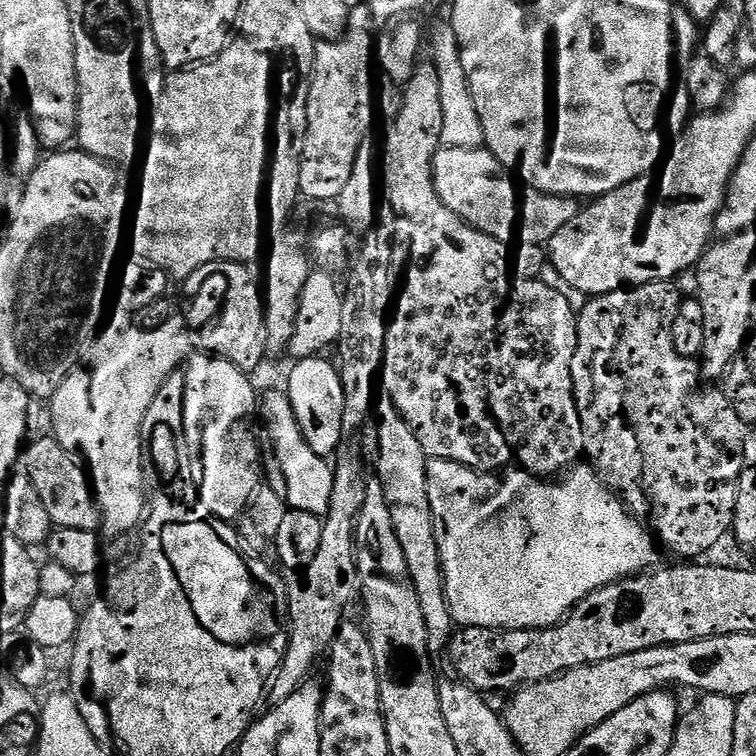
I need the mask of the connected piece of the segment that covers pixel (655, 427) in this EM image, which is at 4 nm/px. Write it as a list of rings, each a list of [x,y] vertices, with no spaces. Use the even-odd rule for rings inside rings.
[[[659,280],[653,284],[637,284],[635,286],[629,286],[627,288],[619,288],[616,292],[608,292],[605,296],[594,296],[589,299],[588,305],[578,313],[576,317],[576,325],[578,326],[578,346],[574,350],[574,362],[572,363],[572,385],[574,386],[574,398],[576,399],[576,405],[578,406],[578,418],[582,422],[582,438],[584,439],[584,450],[587,459],[590,461],[592,468],[595,469],[596,475],[607,484],[613,492],[616,493],[624,504],[628,508],[628,511],[633,516],[639,518],[641,521],[646,522],[647,527],[650,529],[653,537],[661,545],[664,544],[670,551],[676,555],[676,558],[704,558],[708,551],[719,542],[725,535],[726,537],[731,533],[732,523],[734,522],[734,510],[736,509],[736,499],[738,498],[738,482],[740,481],[740,475],[742,474],[742,458],[744,457],[744,443],[749,434],[749,429],[738,418],[738,414],[734,410],[734,406],[728,401],[727,391],[718,389],[716,386],[705,386],[702,383],[702,373],[699,363],[696,360],[690,358],[682,358],[678,354],[678,350],[674,350],[674,337],[670,335],[670,330],[674,326],[674,314],[678,314],[678,306],[682,299],[682,293],[676,289],[675,283],[667,280]]]

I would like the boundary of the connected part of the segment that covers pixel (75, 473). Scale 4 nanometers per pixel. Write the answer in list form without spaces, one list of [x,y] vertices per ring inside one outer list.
[[[45,434],[41,440],[34,440],[26,448],[26,474],[38,489],[38,495],[42,497],[42,503],[46,505],[53,525],[56,528],[99,533],[102,528],[100,504],[92,490],[85,465],[73,453],[66,451],[51,434]]]

